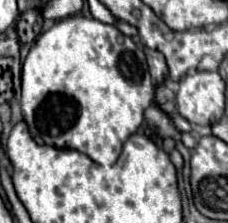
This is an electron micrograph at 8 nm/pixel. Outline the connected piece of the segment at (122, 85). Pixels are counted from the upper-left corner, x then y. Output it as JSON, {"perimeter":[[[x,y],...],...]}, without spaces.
{"perimeter":[[[69,16],[63,20],[57,20],[49,30],[45,30],[43,34],[39,34],[39,38],[35,40],[35,44],[31,46],[25,62],[23,62],[23,76],[21,76],[21,110],[23,110],[23,118],[27,122],[29,128],[39,128],[39,132],[43,134],[41,140],[47,146],[55,146],[55,148],[71,148],[77,150],[81,154],[87,154],[91,160],[95,160],[99,166],[111,166],[123,148],[123,142],[137,132],[137,128],[143,122],[143,112],[145,108],[153,102],[153,84],[151,84],[151,76],[149,76],[149,68],[147,68],[147,60],[145,60],[145,52],[143,48],[139,48],[129,36],[123,36],[115,26],[111,24],[103,24],[95,18],[83,18],[83,16]]]}

